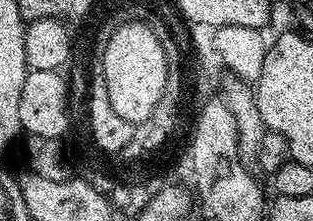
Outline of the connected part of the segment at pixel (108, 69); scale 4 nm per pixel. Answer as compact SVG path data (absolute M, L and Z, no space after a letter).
M120 24L107 41L101 65L101 73L106 78L107 94L115 112L123 117L123 120L134 125L147 121L155 105L159 105L159 97L163 97L169 68L167 57L163 53L163 45L159 43L159 38L148 24Z

